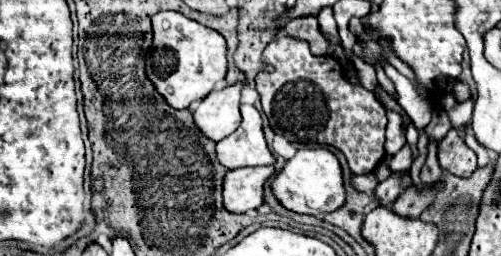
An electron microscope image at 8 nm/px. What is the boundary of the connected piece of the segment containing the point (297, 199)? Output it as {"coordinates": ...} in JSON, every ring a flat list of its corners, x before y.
{"coordinates":[[303,148,291,160,285,162,283,170,271,182,271,192,287,210,323,218,325,214,341,208,345,202,339,160,327,148]]}

